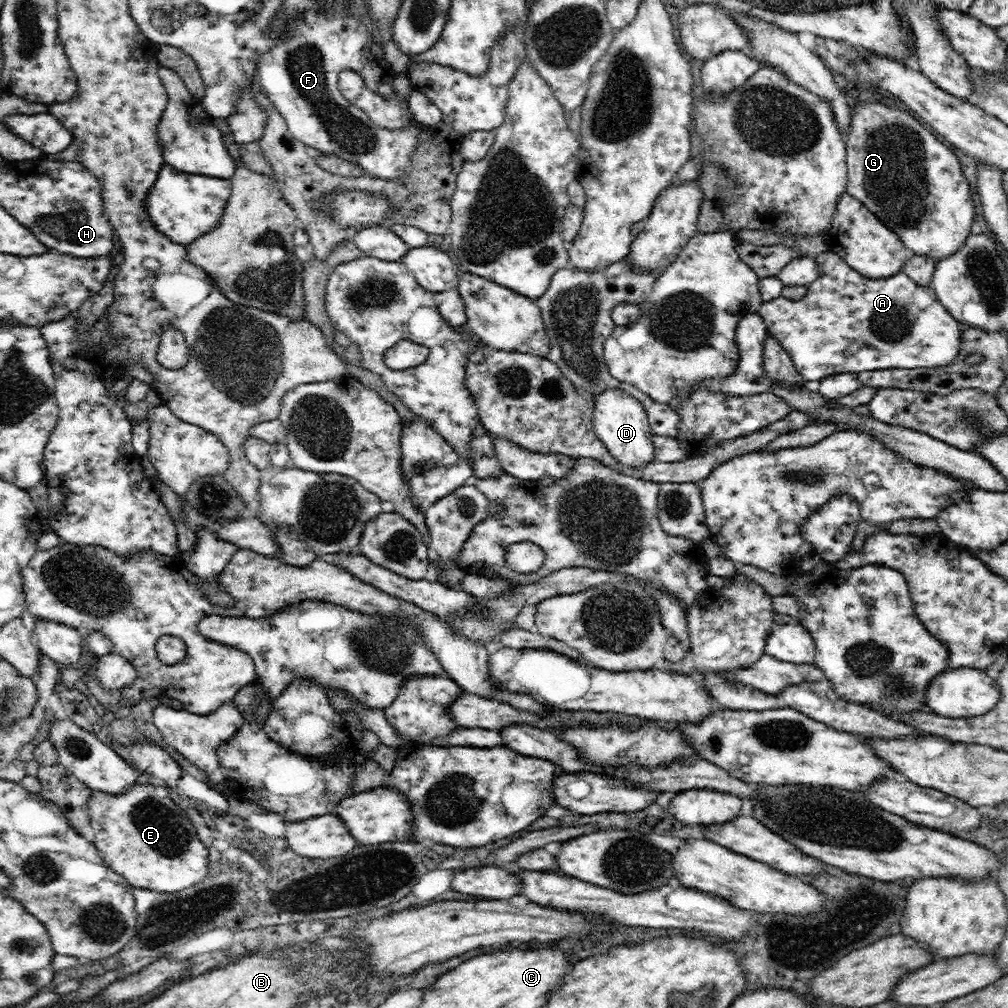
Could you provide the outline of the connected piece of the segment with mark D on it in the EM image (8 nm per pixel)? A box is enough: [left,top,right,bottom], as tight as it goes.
[593,389,655,468]

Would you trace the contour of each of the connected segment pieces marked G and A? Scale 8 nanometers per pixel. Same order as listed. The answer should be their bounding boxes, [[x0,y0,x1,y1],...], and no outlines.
[[845,102,975,261],[757,250,962,381]]

